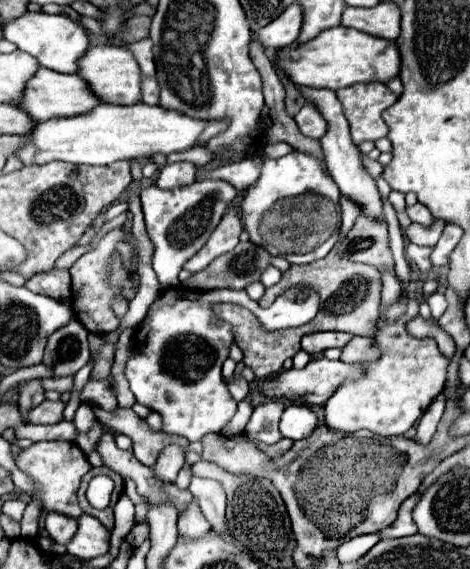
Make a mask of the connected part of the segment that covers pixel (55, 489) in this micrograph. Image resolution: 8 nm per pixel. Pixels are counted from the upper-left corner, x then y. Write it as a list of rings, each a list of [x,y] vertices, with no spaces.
[[[34,442],[28,450],[22,450],[20,456],[16,458],[16,466],[28,474],[32,478],[32,482],[36,484],[36,500],[42,502],[42,510],[46,512],[64,512],[64,516],[72,516],[72,518],[80,518],[84,512],[76,500],[76,490],[80,486],[80,478],[92,468],[86,454],[74,444],[74,442]]]

